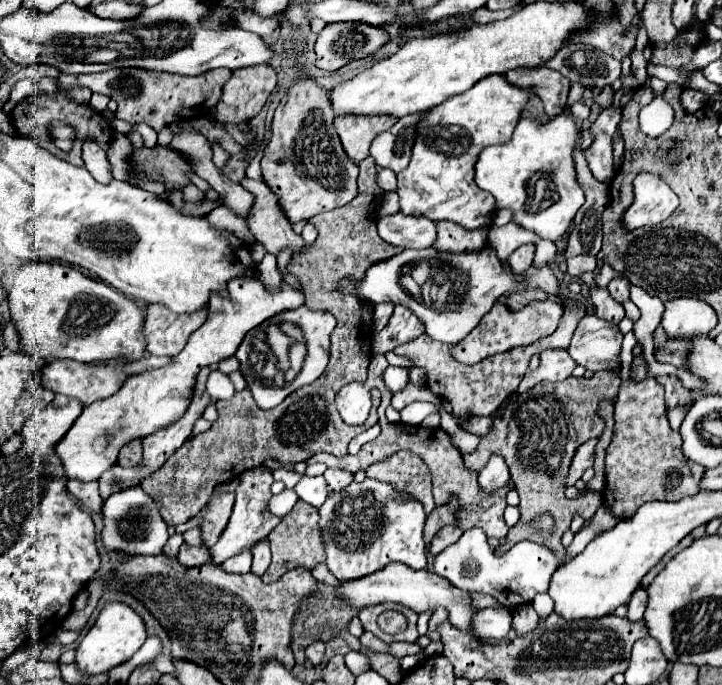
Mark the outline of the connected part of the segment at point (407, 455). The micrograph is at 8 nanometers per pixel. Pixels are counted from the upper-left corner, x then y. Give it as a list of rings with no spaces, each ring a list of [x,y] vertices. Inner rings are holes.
[[[401,450],[393,453],[387,459],[369,465],[365,473],[369,477],[389,481],[397,485],[397,489],[405,489],[425,505],[427,513],[433,511],[435,501],[431,493],[431,473],[425,463],[413,452]]]

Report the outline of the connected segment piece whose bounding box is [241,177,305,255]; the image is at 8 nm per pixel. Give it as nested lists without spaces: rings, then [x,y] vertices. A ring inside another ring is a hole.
[[[247,177],[241,181],[241,185],[257,197],[257,205],[253,205],[253,217],[249,219],[249,229],[255,239],[267,249],[267,253],[279,255],[283,249],[301,253],[305,241],[299,233],[293,231],[289,219],[279,209],[277,197],[267,189],[267,185]]]

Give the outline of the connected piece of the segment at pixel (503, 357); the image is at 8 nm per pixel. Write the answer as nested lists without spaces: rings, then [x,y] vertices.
[[[567,299],[565,305],[563,305],[563,315],[559,319],[559,327],[549,337],[545,337],[541,341],[535,341],[531,345],[525,345],[525,347],[509,349],[505,353],[487,357],[487,359],[479,361],[477,365],[459,363],[451,355],[455,345],[447,345],[447,343],[435,341],[435,339],[431,339],[425,333],[421,337],[405,343],[405,345],[399,345],[397,349],[393,349],[393,353],[413,361],[415,367],[423,367],[425,369],[425,387],[431,389],[431,393],[437,395],[439,399],[447,399],[451,403],[451,413],[455,417],[463,417],[467,413],[473,413],[473,415],[493,415],[499,409],[499,405],[511,393],[517,391],[517,385],[521,383],[521,379],[523,379],[523,375],[527,371],[527,363],[529,363],[529,359],[533,355],[537,355],[537,353],[541,353],[545,349],[553,349],[553,347],[563,347],[563,349],[569,347],[569,341],[571,341],[571,337],[573,337],[573,333],[577,329],[577,323],[581,321],[581,317],[585,317],[585,313],[587,313],[585,303]]]

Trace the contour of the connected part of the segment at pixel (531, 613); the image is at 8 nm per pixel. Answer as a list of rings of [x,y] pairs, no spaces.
[[[525,603],[525,605],[519,605],[517,609],[513,609],[513,629],[525,629],[527,633],[531,633],[539,623],[539,617],[533,609],[531,603]]]

